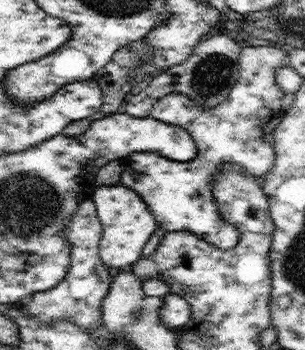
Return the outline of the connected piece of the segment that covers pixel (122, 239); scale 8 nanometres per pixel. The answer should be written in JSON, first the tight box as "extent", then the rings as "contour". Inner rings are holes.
{"extent":[92,184,156,271],"contour":[[[122,184],[97,187],[92,201],[94,201],[102,225],[99,244],[102,262],[113,271],[134,264],[141,258],[144,245],[156,230],[155,215],[134,189]]]}

